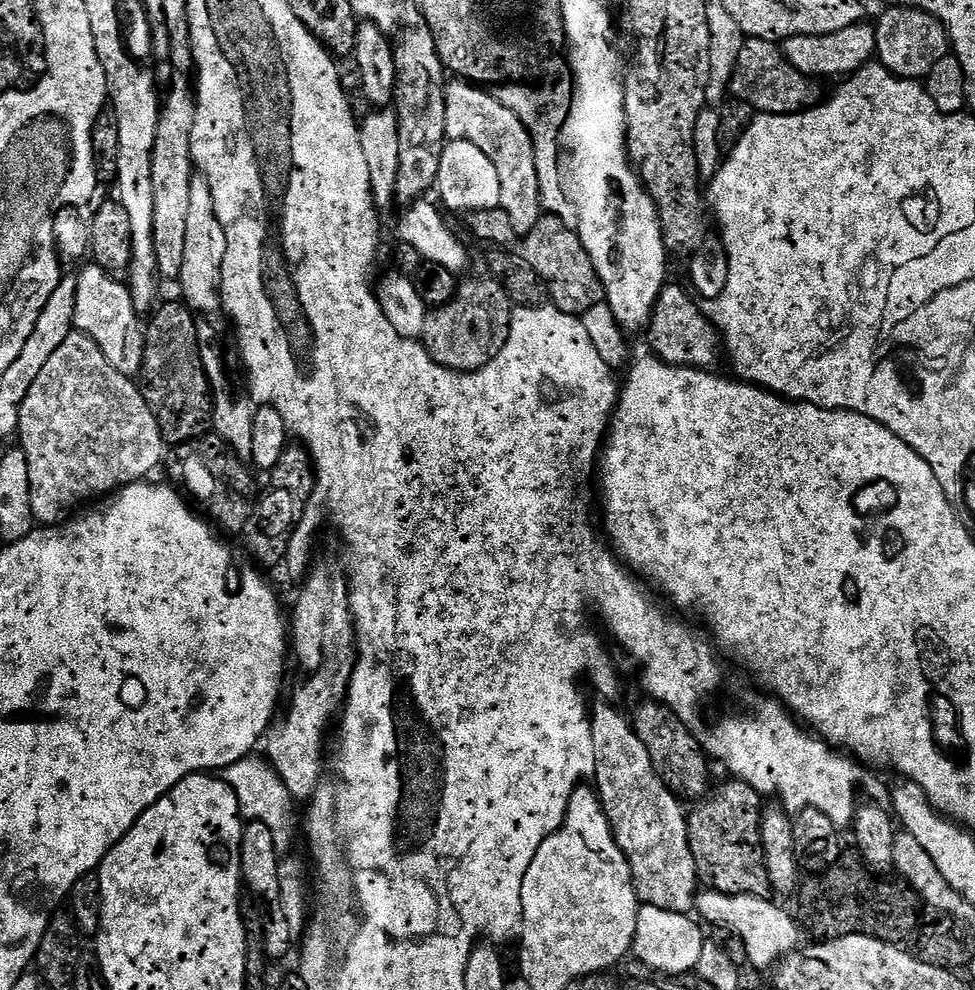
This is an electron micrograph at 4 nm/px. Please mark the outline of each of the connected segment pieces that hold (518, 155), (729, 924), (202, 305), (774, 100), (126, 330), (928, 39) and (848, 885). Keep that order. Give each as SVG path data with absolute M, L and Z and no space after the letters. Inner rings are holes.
M452 82L444 89L444 101L446 102L446 132L448 140L465 140L474 142L478 150L482 150L494 162L498 170L498 180L502 182L502 198L500 207L510 218L517 234L526 234L534 230L534 226L542 215L542 205L540 203L540 183L538 182L538 170L536 169L536 151L532 145L532 135L528 133L524 122L517 118L508 104L495 100L491 96L491 91L483 87L467 82Z
M704 890L697 895L694 912L705 925L717 924L720 930L728 929L742 934L742 942L746 942L748 964L751 967L771 969L789 952L796 951L801 943L800 936L802 937L793 913L791 916L790 913L783 912L778 905L772 903L771 899L762 897L746 894L731 896L713 890Z
M199 174L193 175L190 182L190 207L186 217L186 247L182 258L182 270L178 287L183 303L193 313L220 312L222 293L220 291L220 267L226 254L226 230L222 230L222 222L218 222L218 214L214 210L214 194L210 194L210 182Z
M745 39L742 54L738 54L738 62L734 66L731 95L737 96L744 104L753 104L755 111L769 116L789 116L815 108L821 103L820 88L811 76L804 76L784 56L783 47L771 40Z
M88 262L84 266L76 276L75 331L86 333L96 343L98 350L106 354L106 362L110 362L110 366L114 366L118 374L139 377L144 357L145 325L132 301L132 292L127 283L102 270L96 263Z
M889 6L880 16L880 21L875 21L876 29L876 56L879 63L890 69L895 76L901 76L903 80L923 81L934 70L934 62L949 55L950 41L948 32L944 28L939 16L932 16L921 8L898 8Z
M841 855L840 860L834 862L834 866L830 866L824 872L809 875L807 877L808 881L805 884L803 881L799 885L800 916L798 912L798 920L803 931L807 935L809 932L812 935L811 939L816 942L837 940L847 936L869 936L870 938L878 938L882 942L903 945L905 943L904 939L908 935L909 939L922 923L920 895L910 885L901 882L899 879L896 879L896 881L888 880L892 878L881 878L860 859L859 855L851 855Z

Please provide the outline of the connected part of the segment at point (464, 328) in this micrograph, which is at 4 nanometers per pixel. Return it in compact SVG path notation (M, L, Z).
M491 275L488 276L468 280L465 284L463 281L457 287L456 297L449 304L443 304L441 308L433 308L428 313L422 343L429 354L444 368L453 368L456 372L476 372L482 366L489 364L502 350L502 346L506 346L512 329L514 305L503 284Z

